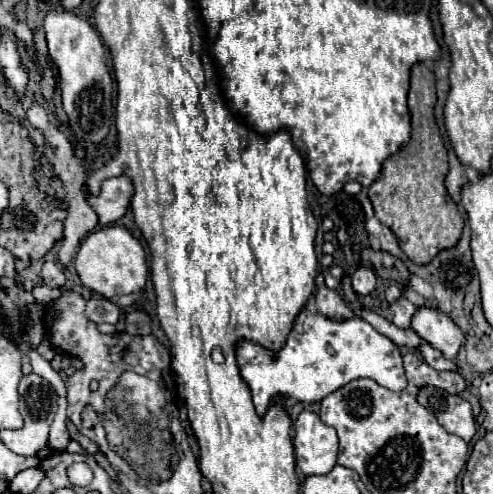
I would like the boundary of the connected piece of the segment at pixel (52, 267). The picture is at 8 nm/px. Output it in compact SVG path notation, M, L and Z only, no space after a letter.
M45 262L45 264L43 264L41 278L43 278L43 284L47 284L47 286L51 286L51 288L61 288L61 286L65 286L65 274L63 274L63 270L57 268L55 262Z

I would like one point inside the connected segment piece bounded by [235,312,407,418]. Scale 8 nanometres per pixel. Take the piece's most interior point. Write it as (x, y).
(328, 354)

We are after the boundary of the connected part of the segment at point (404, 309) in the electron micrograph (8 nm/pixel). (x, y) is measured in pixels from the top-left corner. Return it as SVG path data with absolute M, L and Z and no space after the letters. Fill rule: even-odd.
M399 298L397 302L391 304L391 310L393 310L393 324L399 326L399 328L409 328L411 326L411 316L415 314L417 306L413 306L407 298Z

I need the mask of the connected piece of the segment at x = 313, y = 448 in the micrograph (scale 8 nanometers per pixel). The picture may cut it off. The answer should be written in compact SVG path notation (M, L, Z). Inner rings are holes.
M303 410L295 422L295 460L305 476L327 474L337 460L337 432L321 422L315 412Z

